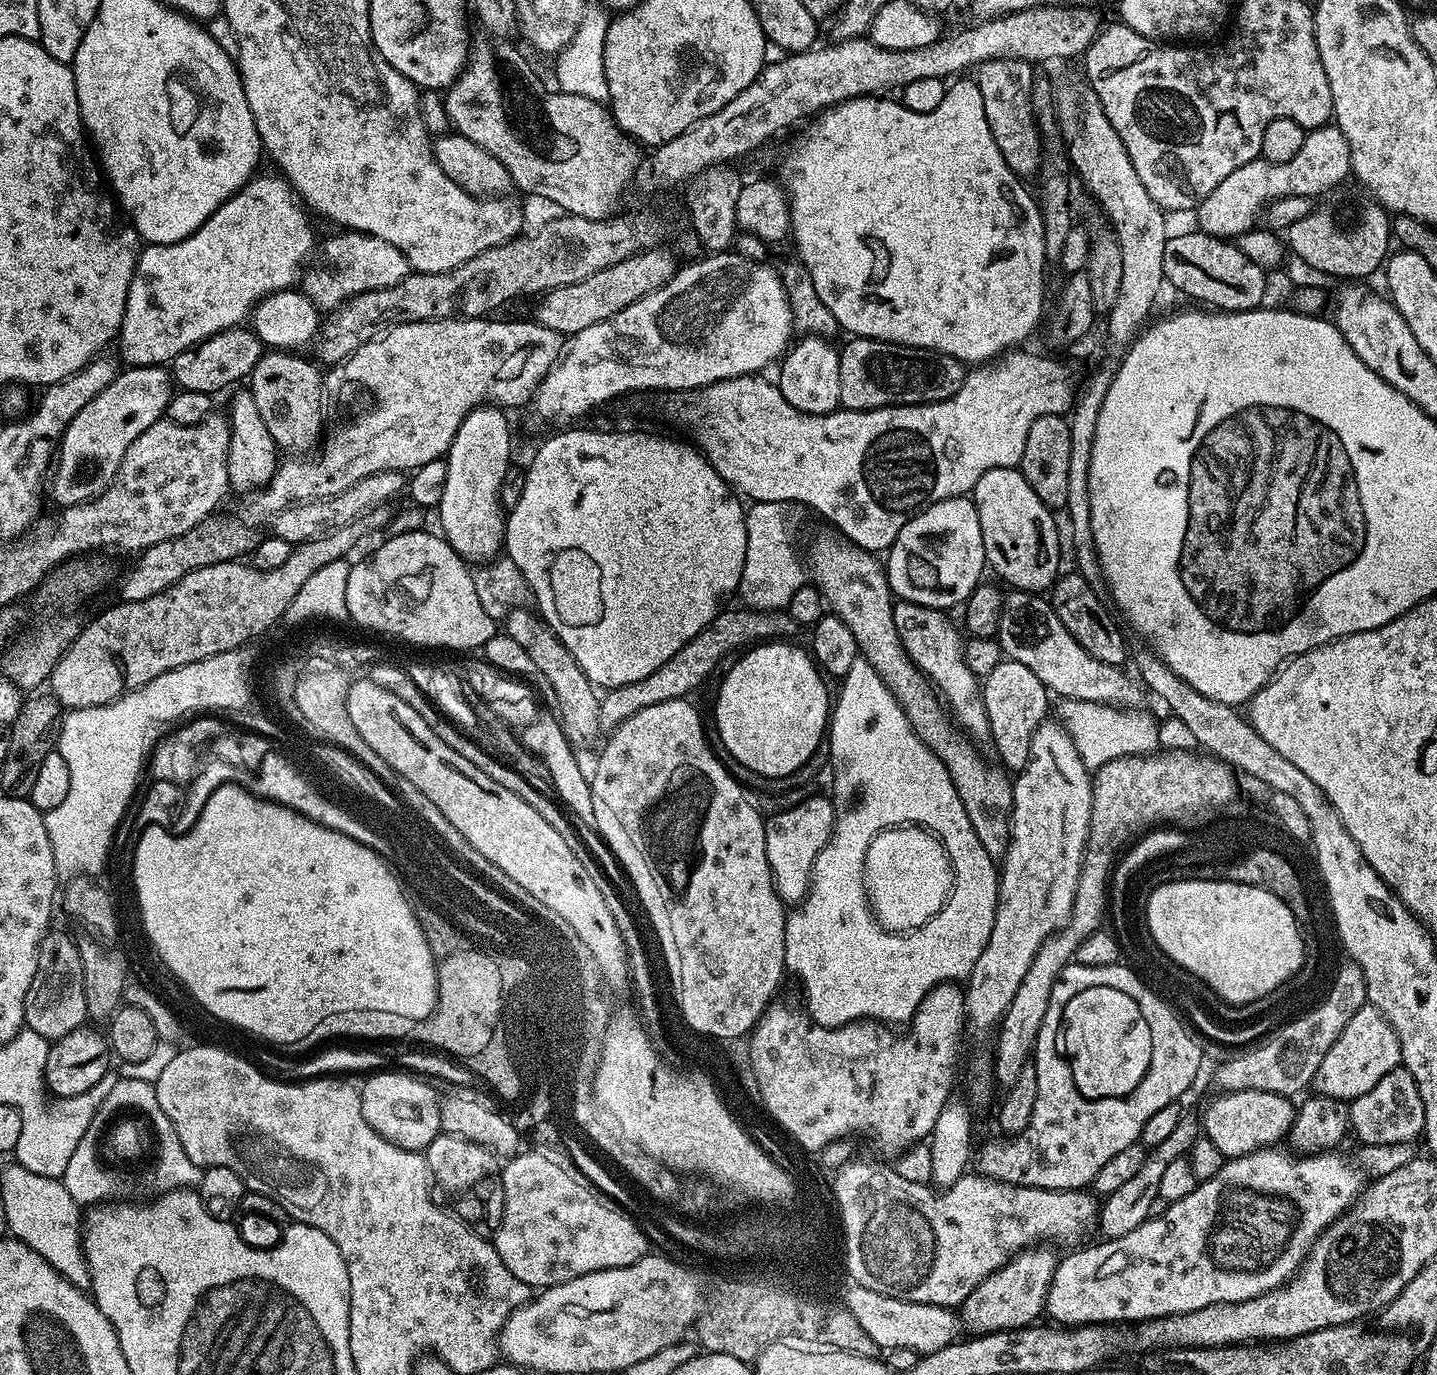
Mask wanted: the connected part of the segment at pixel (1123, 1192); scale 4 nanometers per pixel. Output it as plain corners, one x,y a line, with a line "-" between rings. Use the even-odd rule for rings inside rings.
1182,1118
1178,1122
1178,1126
1174,1126
1174,1131
1166,1138
1166,1142
1162,1142
1148,1152
1146,1162
1142,1162
1142,1170
1138,1170
1138,1174
1134,1174
1134,1178
1130,1178
1130,1182
1124,1183
1120,1189
1114,1190
1114,1194
1110,1194
1099,1207
1098,1232
1099,1235
1103,1235
1101,1237
1117,1240
1130,1234
1132,1230
1138,1230
1138,1226
1144,1224
1145,1220
1148,1219
1147,1211
1150,1202
1160,1195
1158,1186
1162,1182
1162,1174
1166,1170
1166,1166
1170,1166
1170,1162
1174,1162
1174,1158
1185,1155
1197,1138
1197,1121
1195,1124
1188,1118

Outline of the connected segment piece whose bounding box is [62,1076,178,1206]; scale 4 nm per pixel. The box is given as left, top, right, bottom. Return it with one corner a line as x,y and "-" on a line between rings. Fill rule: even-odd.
128,1076
125,1080
117,1078
114,1082
114,1090
110,1090
110,1094
106,1094
106,1098
102,1102
102,1106
98,1106
86,1134
82,1134
82,1142
78,1142
78,1146
74,1146
74,1154
70,1157
70,1162
66,1166
66,1174
62,1177
66,1191
70,1193
70,1198
74,1198
74,1202
78,1205
96,1206
102,1202
106,1173
98,1167
94,1141
96,1140
96,1132
100,1128
100,1120
104,1120
104,1116
108,1116
108,1112
112,1112
112,1108
116,1108
116,1104
140,1104
140,1108
145,1108
149,1116
152,1116
152,1120
156,1120
156,1128
160,1128
160,1140
164,1140
164,1144
177,1144
178,1142
174,1122
170,1122
170,1118
166,1118
166,1114
162,1114
162,1106
158,1106
155,1083
148,1081
147,1084
146,1081
139,1080
136,1076

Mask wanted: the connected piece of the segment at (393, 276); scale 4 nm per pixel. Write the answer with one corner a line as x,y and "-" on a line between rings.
340,230
337,233
337,236
319,245
314,263
302,277
302,290
315,302
317,308
338,308
352,296
394,286
410,275
408,259
402,250
398,250
398,246
390,246
390,242
382,242
382,238
365,232

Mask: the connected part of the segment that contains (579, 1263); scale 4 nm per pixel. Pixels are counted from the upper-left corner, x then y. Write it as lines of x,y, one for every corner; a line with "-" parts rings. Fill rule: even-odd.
523,1152
513,1155
500,1173
504,1187
504,1213
494,1233
498,1254
514,1278
526,1282
533,1290
543,1290
570,1282
582,1274
630,1266
649,1255
648,1236
636,1225
637,1217
625,1212
602,1189
596,1188
567,1155

